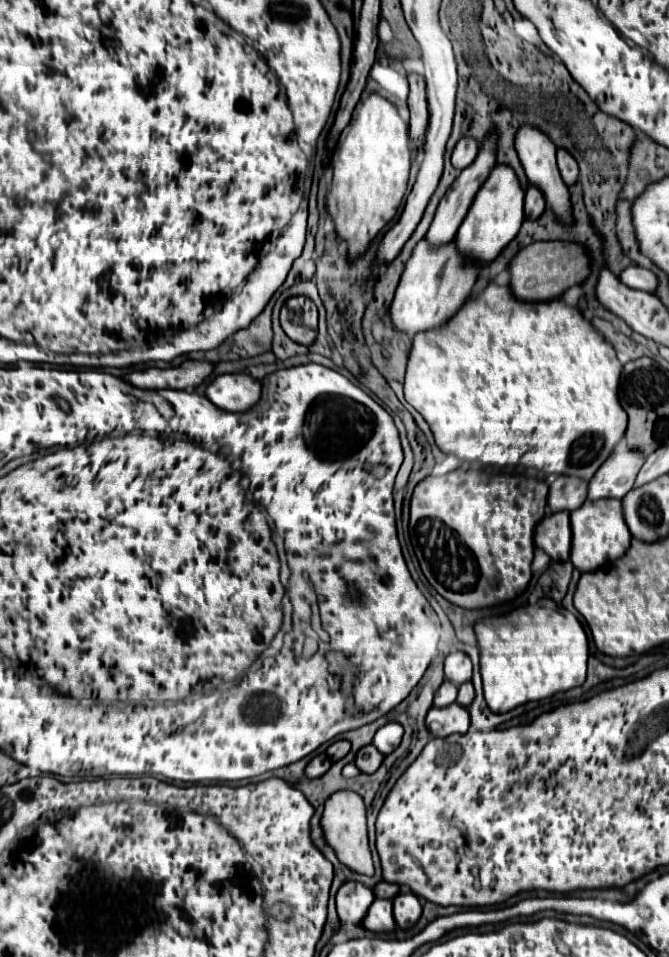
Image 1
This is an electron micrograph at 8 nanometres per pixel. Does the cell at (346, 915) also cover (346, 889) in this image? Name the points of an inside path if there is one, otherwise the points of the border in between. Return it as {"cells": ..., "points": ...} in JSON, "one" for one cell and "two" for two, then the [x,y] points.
{"cells":"one","points":[[341,898]]}

